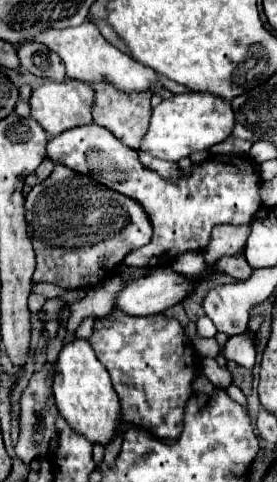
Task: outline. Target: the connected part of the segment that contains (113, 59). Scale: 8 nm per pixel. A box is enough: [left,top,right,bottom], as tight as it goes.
[27,21,159,93]

